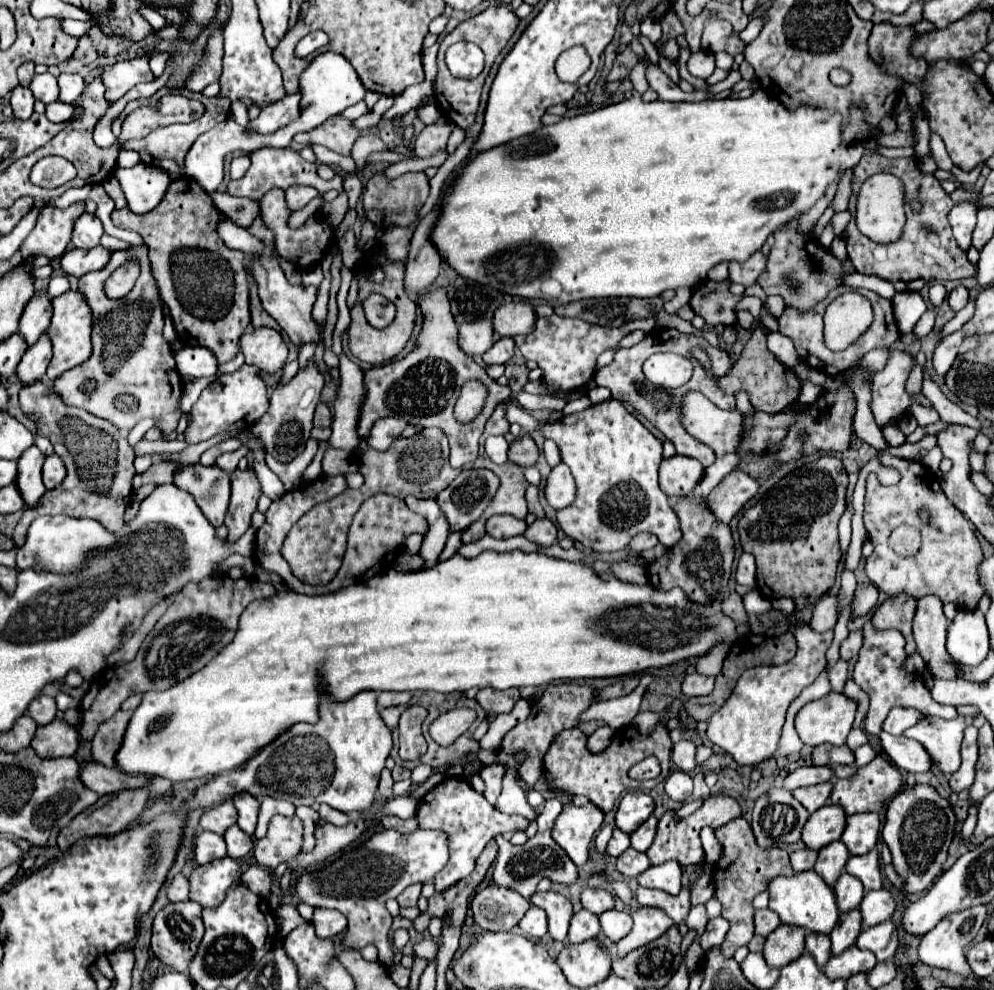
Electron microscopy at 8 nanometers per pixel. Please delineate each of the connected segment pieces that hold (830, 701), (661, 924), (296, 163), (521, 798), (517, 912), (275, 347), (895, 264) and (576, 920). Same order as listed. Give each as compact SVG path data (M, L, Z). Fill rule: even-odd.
M829 693L801 707L795 717L795 729L801 741L809 747L823 743L845 745L855 719L857 703L841 693Z
M641 907L631 917L633 917L631 933L625 935L617 943L619 957L627 955L629 951L633 951L633 949L637 949L641 945L651 943L653 939L661 937L673 925L673 921L665 915L665 911L655 909L655 907Z
M263 147L259 151L253 151L255 155L249 155L251 157L251 167L249 171L239 179L239 181L231 181L229 183L229 189L227 193L229 195L235 195L235 197L249 197L249 199L255 199L259 201L269 189L273 187L279 187L279 189L287 189L291 185L311 185L323 193L327 191L336 190L338 193L343 191L343 179L339 175L335 175L331 180L323 180L317 175L317 167L313 163L307 163L305 159L301 159L301 155L291 149L291 147L285 147L285 149L275 149L275 147Z
M507 771L505 781L503 781L503 791L497 799L497 809L509 815L523 815L529 821L535 821L535 811L525 799L525 791L521 785L515 781L515 771Z
M495 885L479 891L471 901L475 923L483 931L511 931L529 907L531 903L517 891Z
M259 327L241 335L241 353L245 363L273 375L281 371L287 361L287 343L275 329Z
M865 153L863 159L859 161L859 165L855 167L855 177L852 181L852 195L849 201L849 211L851 211L851 223L847 225L847 253L851 263L855 265L855 269L863 275L879 275L883 279L889 279L895 289L899 291L899 283L909 289L909 291L919 291L927 281L931 279L965 279L965 277L973 277L977 273L977 267L969 263L967 255L959 249L957 241L951 235L951 227L949 227L949 211L953 207L951 197L941 189L939 181L933 175L921 175L917 169L917 159L887 159L875 153ZM875 173L891 173L895 177L899 177L903 181L903 189L905 189L905 213L907 213L907 225L905 231L901 235L899 241L889 243L889 245L877 245L873 241L869 241L859 229L857 229L855 215L857 191L865 179L869 179ZM919 197L919 201L923 203L921 213L913 213L911 211L911 199Z
M581 909L573 915L571 919L571 927L569 927L569 935L567 941L569 943L583 943L589 939L595 939L599 933L599 917L589 913L587 909Z

